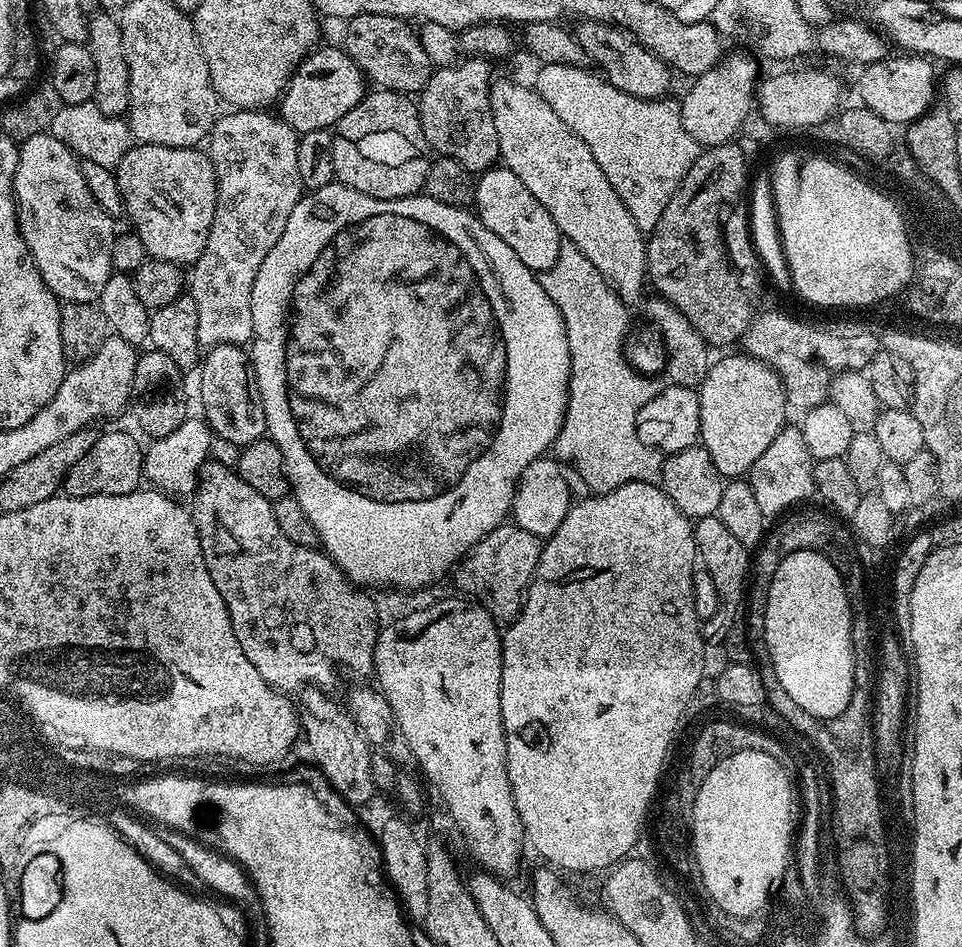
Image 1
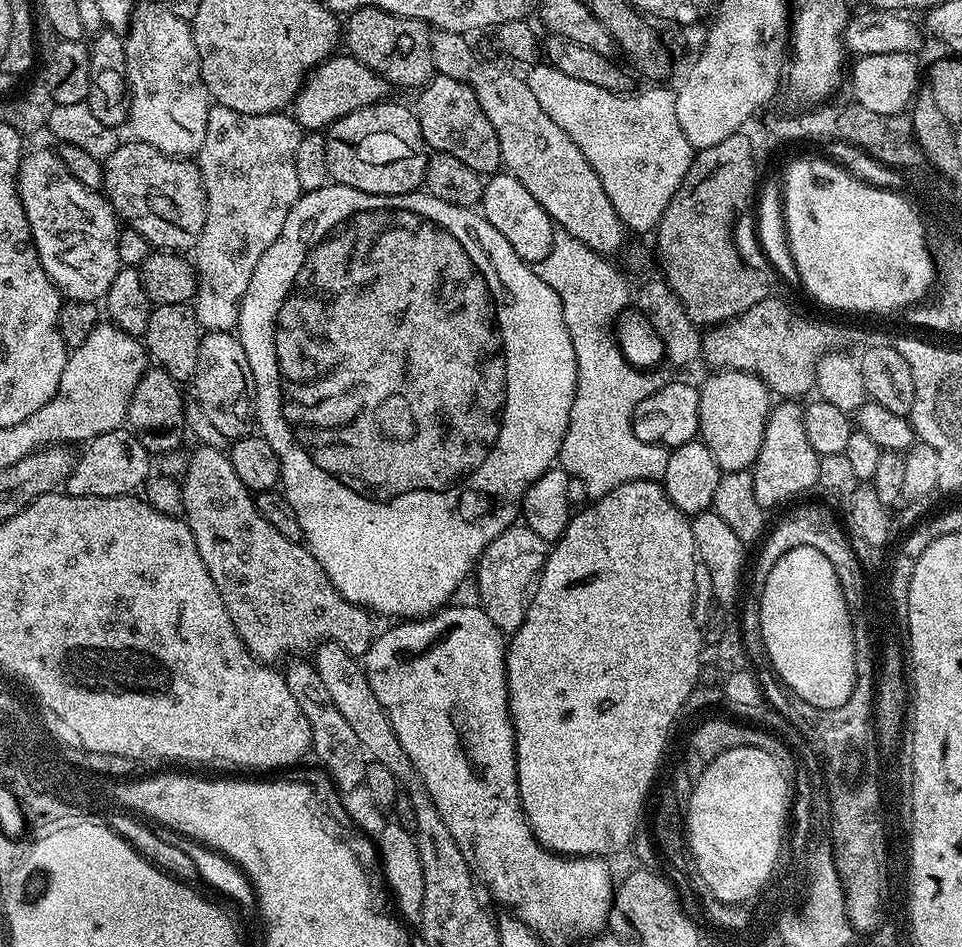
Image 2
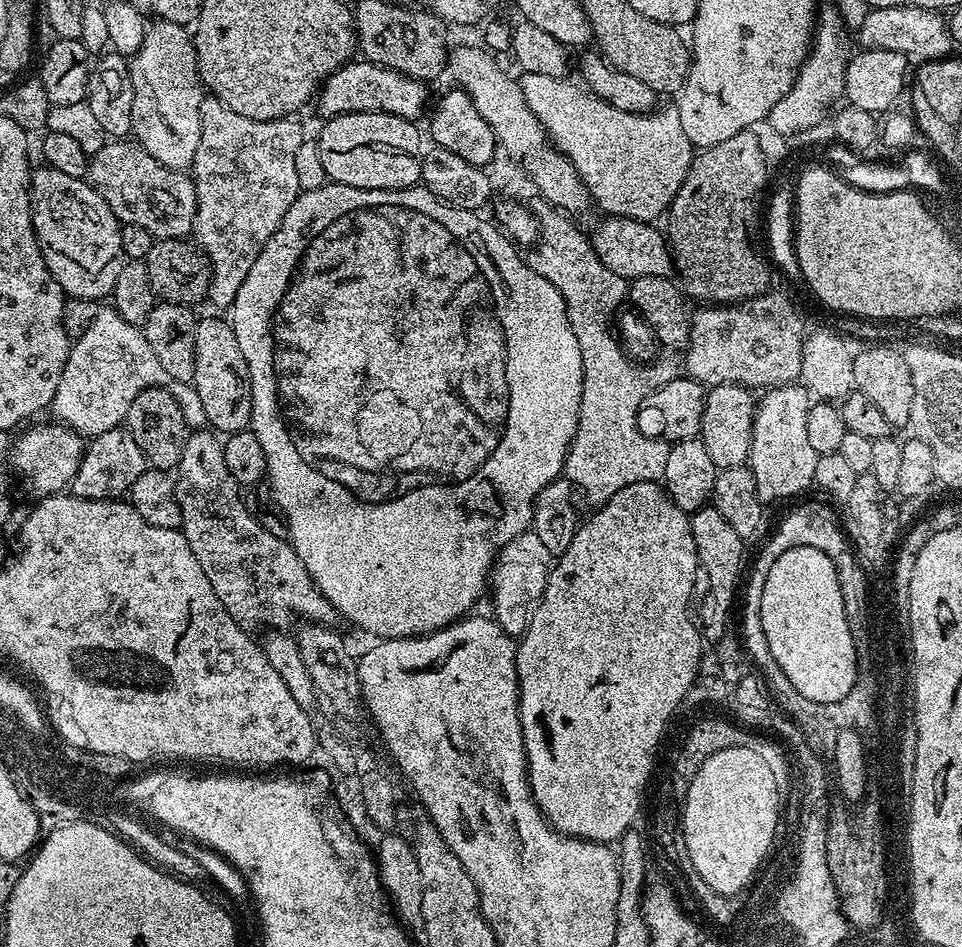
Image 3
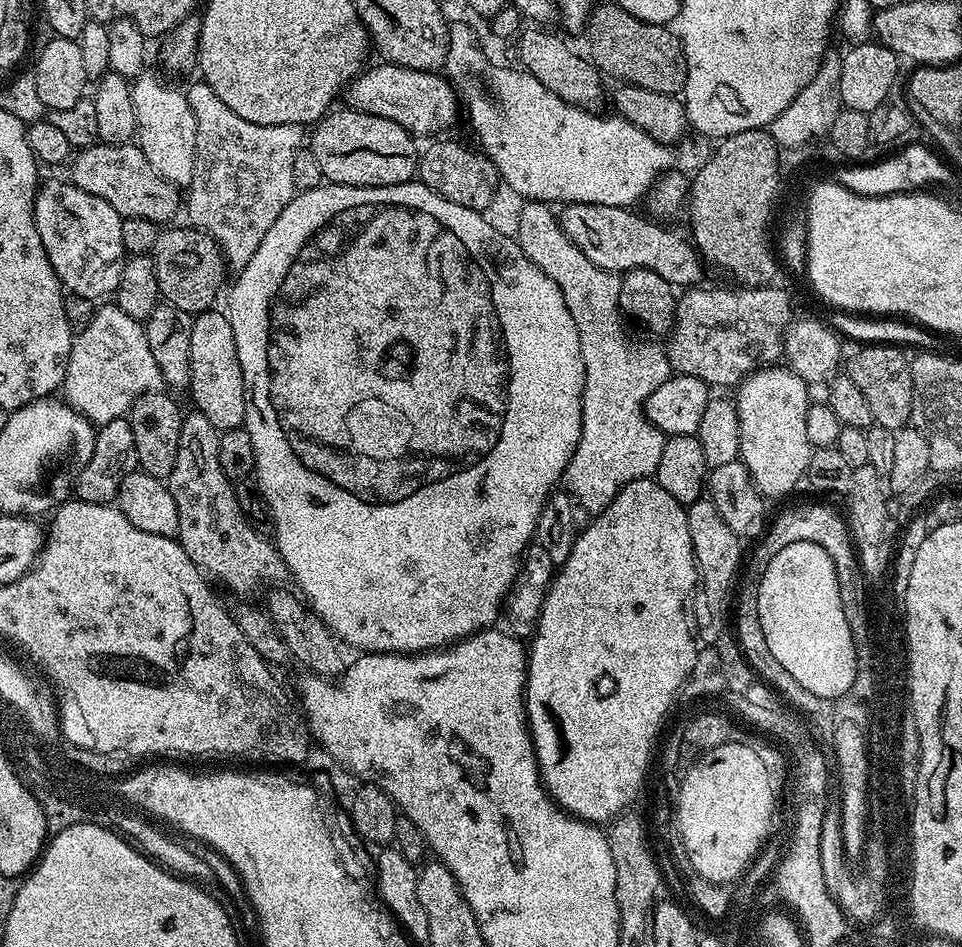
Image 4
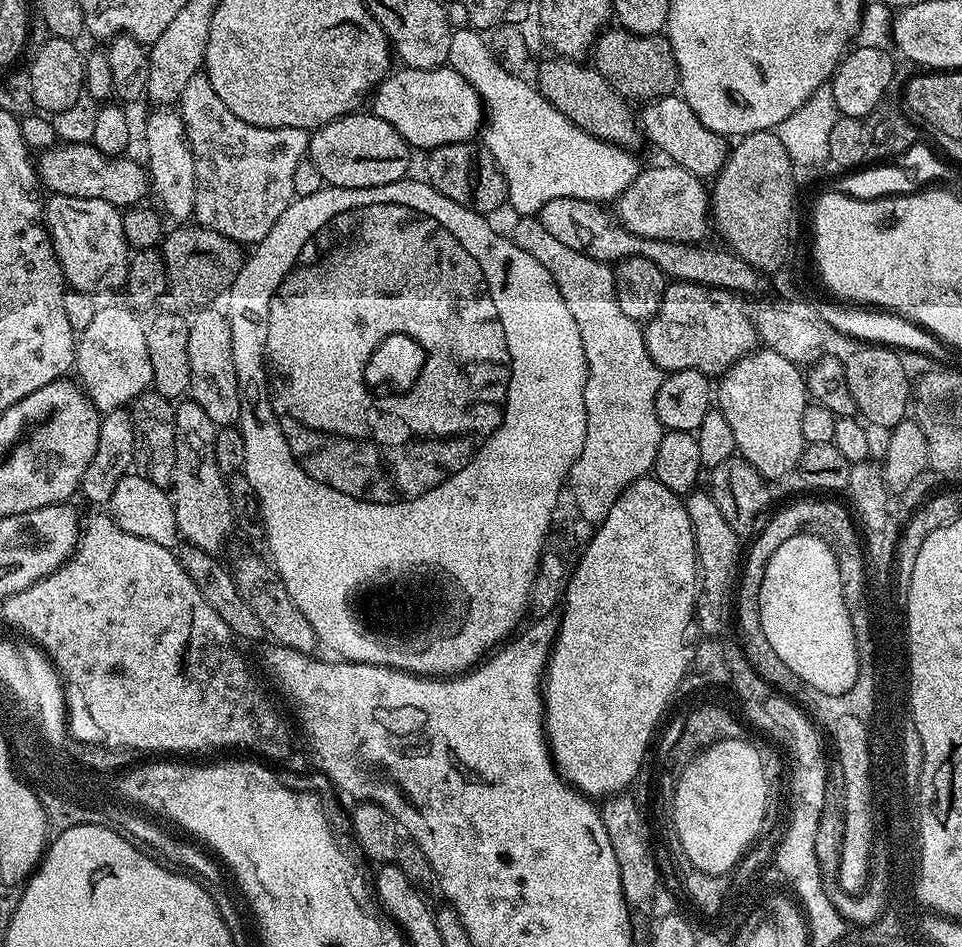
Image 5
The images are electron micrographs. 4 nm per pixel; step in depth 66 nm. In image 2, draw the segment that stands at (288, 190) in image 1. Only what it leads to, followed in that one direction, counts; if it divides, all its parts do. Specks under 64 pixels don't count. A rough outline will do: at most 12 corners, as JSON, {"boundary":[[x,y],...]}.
{"boundary":[[216,104],[198,167],[201,329],[232,332],[302,195],[295,115]]}

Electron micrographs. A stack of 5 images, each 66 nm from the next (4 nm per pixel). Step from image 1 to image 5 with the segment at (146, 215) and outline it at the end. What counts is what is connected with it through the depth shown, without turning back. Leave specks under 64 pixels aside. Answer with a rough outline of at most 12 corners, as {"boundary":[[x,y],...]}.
{"boundary":[[57,143],[34,167],[49,193],[121,210],[149,195],[143,163]]}

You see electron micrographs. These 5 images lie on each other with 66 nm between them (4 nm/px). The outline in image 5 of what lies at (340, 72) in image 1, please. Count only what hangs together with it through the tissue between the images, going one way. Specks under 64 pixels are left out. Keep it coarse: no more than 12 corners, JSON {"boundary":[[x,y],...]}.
{"boundary":[[400,66],[370,97],[412,150],[469,143],[486,119],[447,66]]}

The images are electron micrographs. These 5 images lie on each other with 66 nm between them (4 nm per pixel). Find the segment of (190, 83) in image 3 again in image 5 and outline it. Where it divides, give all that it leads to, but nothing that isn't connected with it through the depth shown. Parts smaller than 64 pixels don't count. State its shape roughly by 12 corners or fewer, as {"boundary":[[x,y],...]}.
{"boundary":[[179,111],[144,124],[146,171],[169,221],[196,211],[196,167]]}

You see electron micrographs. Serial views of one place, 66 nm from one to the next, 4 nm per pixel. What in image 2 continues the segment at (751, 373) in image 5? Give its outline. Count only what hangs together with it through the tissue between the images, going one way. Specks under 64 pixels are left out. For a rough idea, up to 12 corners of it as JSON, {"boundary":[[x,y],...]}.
{"boundary":[[777,403],[750,469],[765,510],[815,489],[803,407]]}

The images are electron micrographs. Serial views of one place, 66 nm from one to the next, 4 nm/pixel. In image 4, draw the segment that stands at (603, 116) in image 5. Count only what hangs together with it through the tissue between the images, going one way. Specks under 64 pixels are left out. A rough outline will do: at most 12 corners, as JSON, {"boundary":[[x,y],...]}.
{"boundary":[[525,27],[523,71],[579,108],[606,88],[587,55],[562,37]]}

